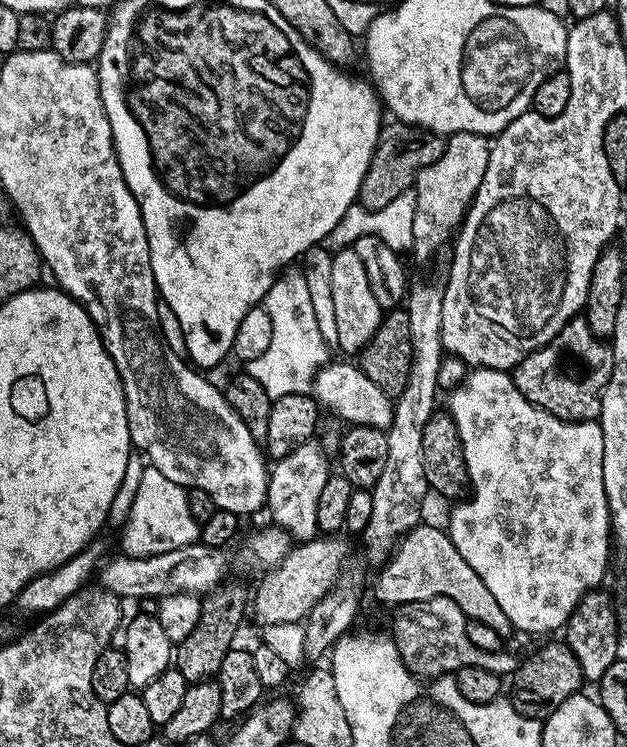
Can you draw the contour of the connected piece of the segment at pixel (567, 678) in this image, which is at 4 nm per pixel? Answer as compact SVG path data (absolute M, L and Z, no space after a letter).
M563 642L557 644L544 644L537 652L532 652L528 657L521 659L516 665L515 672L510 677L512 683L512 696L510 702L518 714L531 720L545 721L566 698L577 695L581 691L580 684L585 683L582 670L578 666L578 658Z

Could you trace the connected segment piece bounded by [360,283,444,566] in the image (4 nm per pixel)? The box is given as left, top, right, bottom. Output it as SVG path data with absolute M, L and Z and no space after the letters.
M438 283L420 284L406 296L406 311L410 318L412 346L411 368L403 392L395 399L393 421L387 429L387 458L385 469L370 490L370 521L360 534L364 556L375 566L382 566L392 554L395 544L423 519L421 508L430 489L422 467L422 430L435 415L436 390L442 368L444 351L441 346L442 298L444 289Z

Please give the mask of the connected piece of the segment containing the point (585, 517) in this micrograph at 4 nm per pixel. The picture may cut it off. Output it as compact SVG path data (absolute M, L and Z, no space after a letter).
M472 368L469 376L448 396L447 415L452 417L458 430L462 454L468 471L470 495L461 499L460 504L448 516L446 531L454 542L458 554L470 562L470 570L486 582L486 590L494 594L498 606L510 618L513 629L519 632L552 632L563 629L568 623L570 614L587 592L599 589L604 580L604 571L608 568L608 548L610 549L610 521L606 490L602 482L602 430L596 420L560 420L554 414L542 410L530 403L518 390L507 371L499 368Z

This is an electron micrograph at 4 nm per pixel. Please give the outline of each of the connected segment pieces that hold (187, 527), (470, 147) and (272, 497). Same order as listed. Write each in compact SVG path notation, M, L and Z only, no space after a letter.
M145 467L138 494L134 494L134 506L122 524L124 533L120 536L119 551L125 556L146 558L154 554L166 554L166 550L178 550L178 546L197 543L200 525L196 524L190 512L188 495L178 482L170 482L162 470Z
M456 132L444 141L442 158L430 162L416 175L414 185L414 203L416 213L412 229L414 230L414 252L428 256L432 248L444 244L457 235L464 223L468 207L476 197L478 186L482 186L482 174L486 174L486 162L490 162L492 145L489 137L479 136L473 132Z
M315 439L297 444L283 458L275 461L270 468L267 490L266 510L270 512L271 523L281 527L291 539L298 542L312 540L317 537L318 499L326 486L326 478L330 474L329 457L323 445Z

